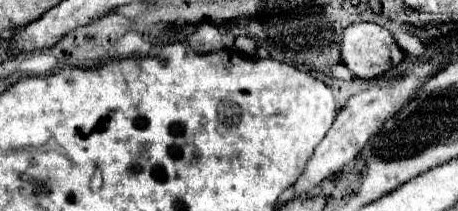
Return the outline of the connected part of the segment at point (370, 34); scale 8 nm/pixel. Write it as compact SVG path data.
M369 22L345 30L341 52L345 66L363 80L383 76L405 58L395 36L387 28Z

